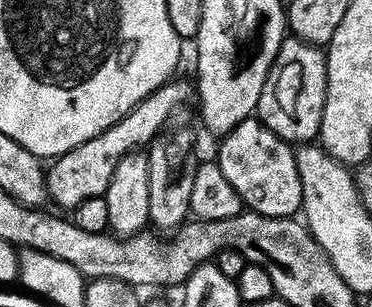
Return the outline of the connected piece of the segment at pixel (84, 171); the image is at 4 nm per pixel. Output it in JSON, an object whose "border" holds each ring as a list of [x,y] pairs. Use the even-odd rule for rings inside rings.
{"border":[[[171,82],[154,92],[143,104],[136,107],[124,117],[119,124],[112,126],[104,134],[92,138],[92,142],[84,142],[76,150],[72,150],[66,156],[57,157],[49,169],[46,186],[51,201],[55,200],[62,208],[77,210],[84,206],[90,199],[105,197],[110,183],[114,177],[114,171],[123,160],[131,155],[133,148],[145,149],[163,135],[166,123],[174,116],[174,111],[192,96],[192,88],[186,84]]]}

